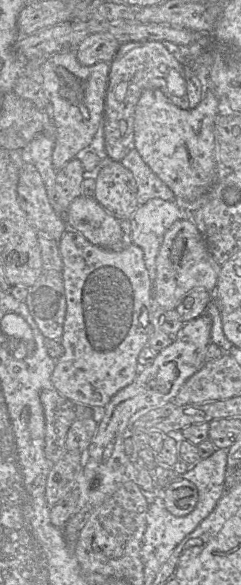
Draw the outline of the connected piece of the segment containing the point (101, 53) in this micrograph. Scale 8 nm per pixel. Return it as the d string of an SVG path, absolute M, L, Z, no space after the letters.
M92 33L86 36L74 49L78 61L91 66L98 62L110 62L117 52L120 42L107 33Z

